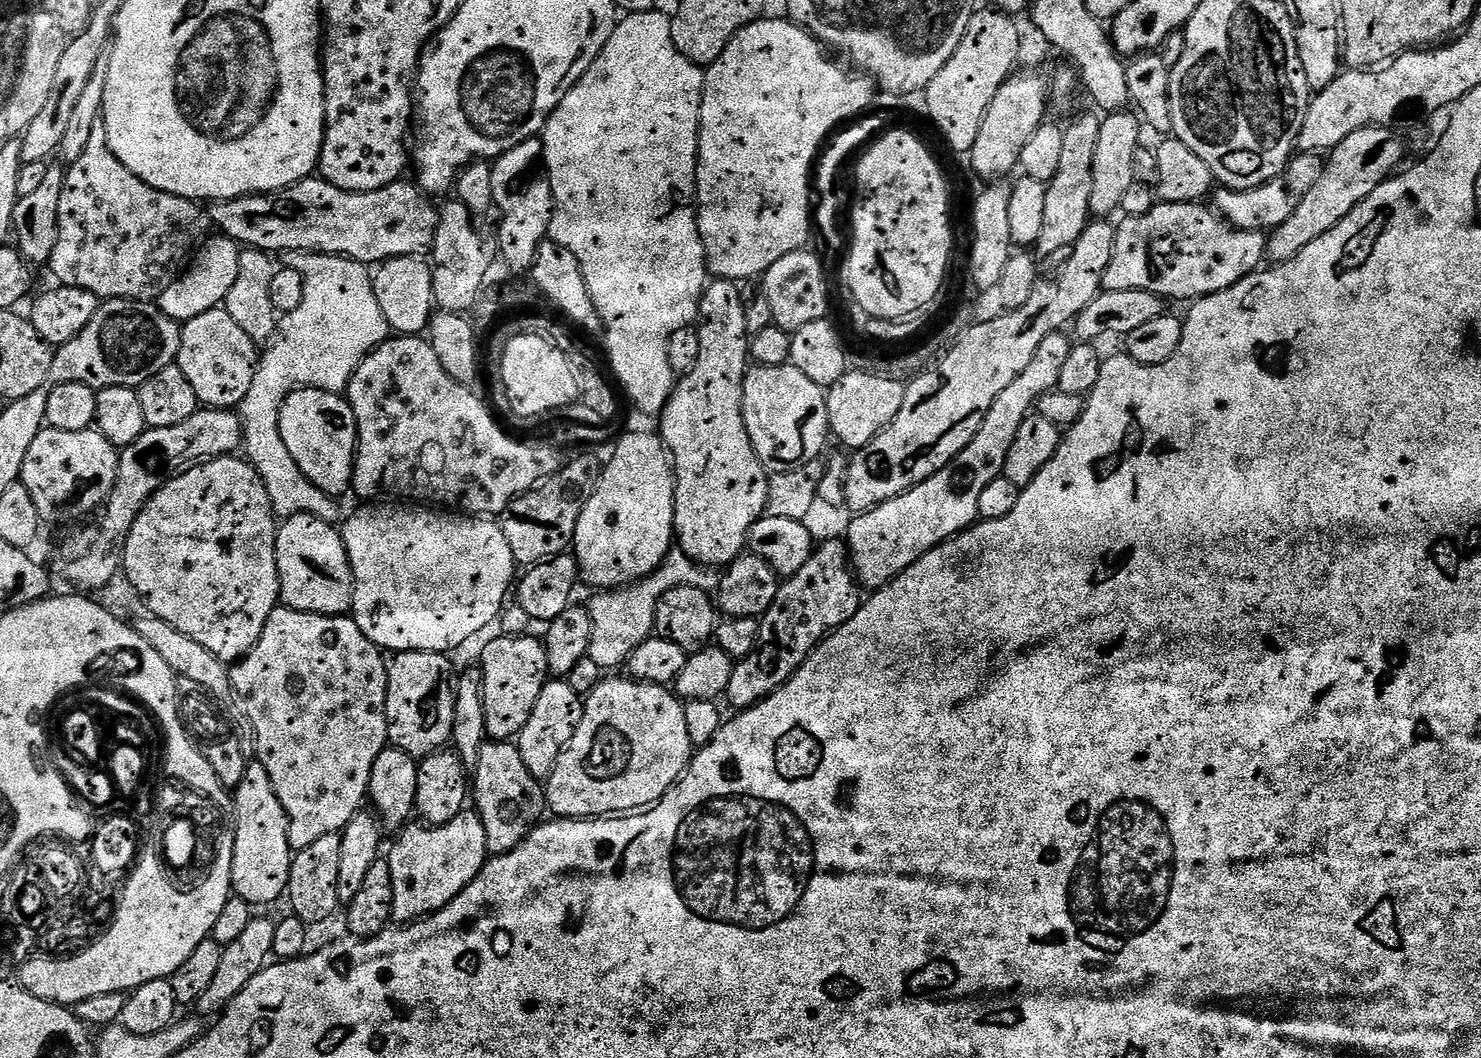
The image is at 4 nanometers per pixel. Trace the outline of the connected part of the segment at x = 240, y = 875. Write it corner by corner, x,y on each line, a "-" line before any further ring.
249,763
242,782
234,789
234,858
232,866
232,891
253,906
272,904
288,891
294,850
288,837
288,815
274,794
266,766

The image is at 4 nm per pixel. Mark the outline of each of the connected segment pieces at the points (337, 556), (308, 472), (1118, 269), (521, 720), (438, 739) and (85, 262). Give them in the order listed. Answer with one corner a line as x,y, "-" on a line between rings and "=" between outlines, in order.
319,515
290,516
276,533
280,599
299,612
343,616
352,611
352,567
343,535
=
296,388
280,407
280,442
295,471
314,482
317,493
340,496
352,487
356,461
356,419
343,395
=
1157,202
1150,214
1142,214
1141,216
1124,216
1121,219
1121,224
1115,225
1116,242
1114,244
1114,254
1110,260
1110,266
1106,266
1106,274
1104,275
1104,288
1107,290
1146,290
1150,294
1159,296
1165,301
1171,300
1188,300
1187,302
1195,302
1202,296
1213,296
1222,290
1226,290
1230,286
1234,286
1240,280
1245,280
1247,276
1252,275
1261,267
1260,264
1266,260
1266,253
1268,251
1269,237
1263,232
1251,232
1250,230
1242,230
1229,224
1227,220
1221,218
1211,207
1203,208
1203,203
1197,202
1195,204
1166,204
=
497,635
497,640
490,641
480,656
478,667
484,676
482,698
489,741
508,742
519,736
550,679
543,639
535,640
534,636
=
398,652
387,661
386,714
391,747
423,758
441,751
451,741
456,686
448,659
442,652
=
103,119
94,122
90,143
82,158
64,173
62,202
58,202
58,242
50,261
50,269
66,288
90,290
104,300
159,301
175,280
184,275
201,244
209,239
214,225
212,217
195,200
166,194
138,178
110,150

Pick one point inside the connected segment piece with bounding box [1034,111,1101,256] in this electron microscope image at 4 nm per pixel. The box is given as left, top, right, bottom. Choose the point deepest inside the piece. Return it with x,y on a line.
1068,195

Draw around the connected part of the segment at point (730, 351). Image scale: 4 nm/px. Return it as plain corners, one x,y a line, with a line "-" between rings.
716,278
704,289
698,317
698,362
694,362
690,374
675,381
670,398
658,417
658,435
670,453
676,478
674,540
689,560
708,570
723,569
745,555
753,528
768,511
770,473
758,458
750,434
746,434
742,414
744,375
750,367
750,333
746,326
746,300
740,297
740,288
739,283

